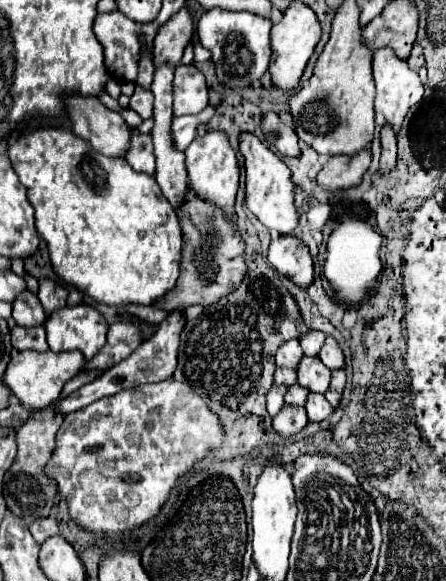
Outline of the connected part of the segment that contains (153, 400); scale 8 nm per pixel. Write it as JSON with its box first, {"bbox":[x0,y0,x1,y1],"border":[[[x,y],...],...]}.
{"bbox":[45,380,223,532],"border":[[[163,380],[127,388],[125,392],[101,398],[87,408],[67,414],[57,432],[57,446],[45,472],[59,484],[59,492],[69,502],[69,514],[81,528],[91,532],[125,532],[157,516],[171,488],[177,486],[177,478],[193,470],[193,464],[211,448],[219,448],[221,442],[223,426],[201,396],[187,382]]]}

